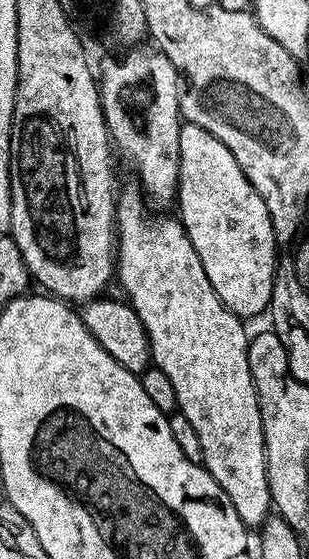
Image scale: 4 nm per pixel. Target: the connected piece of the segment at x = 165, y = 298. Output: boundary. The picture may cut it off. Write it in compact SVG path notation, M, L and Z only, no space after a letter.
M136 186L129 187L125 192L116 196L117 200L117 257L115 260L115 279L125 290L124 298L129 306L135 309L135 313L139 313L139 321L143 321L143 329L149 338L149 353L151 356L152 366L163 369L163 373L167 373L167 377L171 377L171 385L175 388L175 397L179 413L183 417L187 417L187 421L191 421L191 429L195 429L195 434L199 437L199 445L203 449L203 457L201 463L205 470L211 473L211 477L215 477L215 481L223 489L223 493L227 493L227 497L231 497L231 505L235 505L235 513L239 513L239 517L243 520L246 528L257 529L261 524L269 518L273 502L271 501L271 493L267 485L267 461L265 460L265 442L263 441L263 421L259 413L259 401L255 393L255 385L251 377L251 365L249 364L249 340L250 336L245 335L246 324L237 316L233 315L223 305L223 301L219 301L219 297L215 293L215 289L211 289L211 281L207 281L207 273L203 273L203 261L199 261L199 253L195 253L195 245L191 245L191 237L187 237L185 227L182 225L180 218L173 217L168 219L165 215L145 215L145 207L147 208L147 200Z

